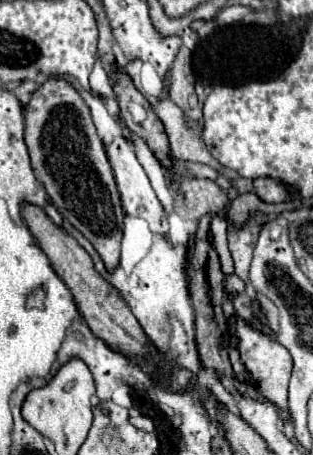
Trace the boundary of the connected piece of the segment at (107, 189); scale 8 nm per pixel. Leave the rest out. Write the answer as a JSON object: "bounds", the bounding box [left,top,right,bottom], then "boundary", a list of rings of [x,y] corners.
{"bounds":[25,79,125,273],"boundary":[[[47,79],[31,97],[25,113],[25,143],[31,155],[31,165],[35,171],[37,181],[45,187],[51,203],[57,207],[57,211],[67,219],[77,231],[83,233],[85,239],[91,241],[91,245],[101,255],[105,267],[109,273],[115,271],[119,265],[119,245],[123,235],[123,217],[125,211],[121,207],[121,193],[117,189],[113,167],[107,165],[107,155],[103,149],[103,143],[97,135],[97,129],[91,121],[91,113],[87,103],[81,99],[81,95],[63,79]]]}

